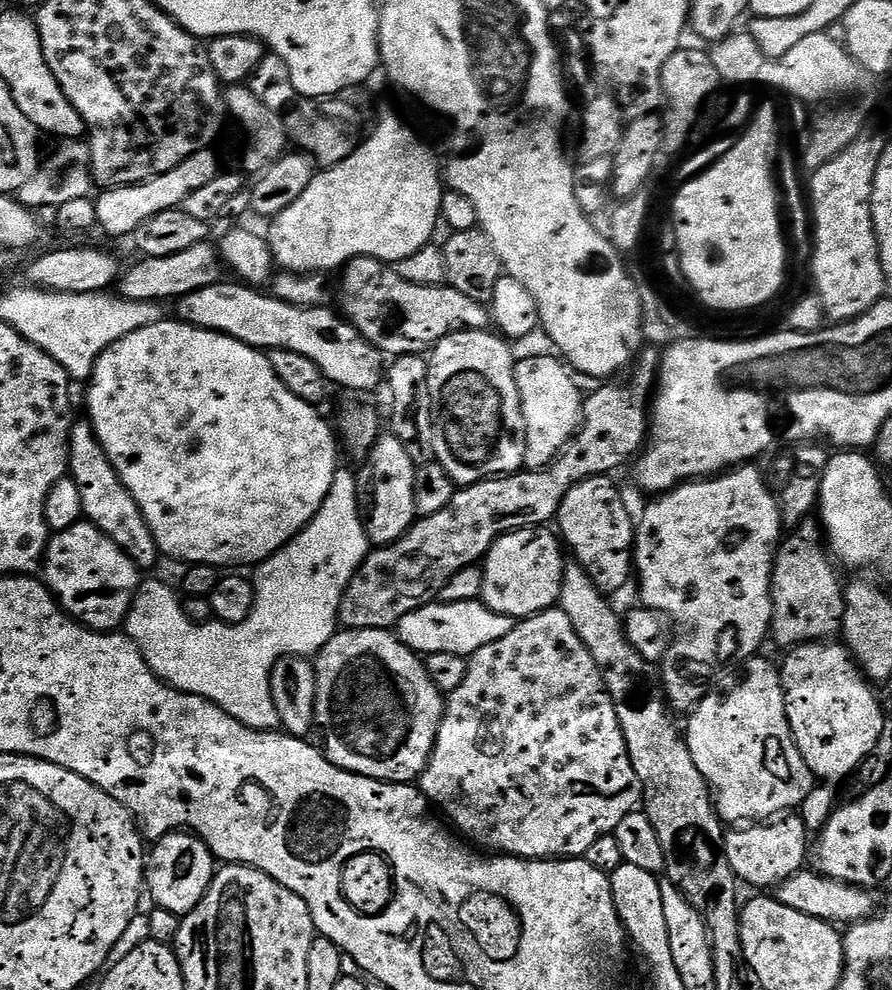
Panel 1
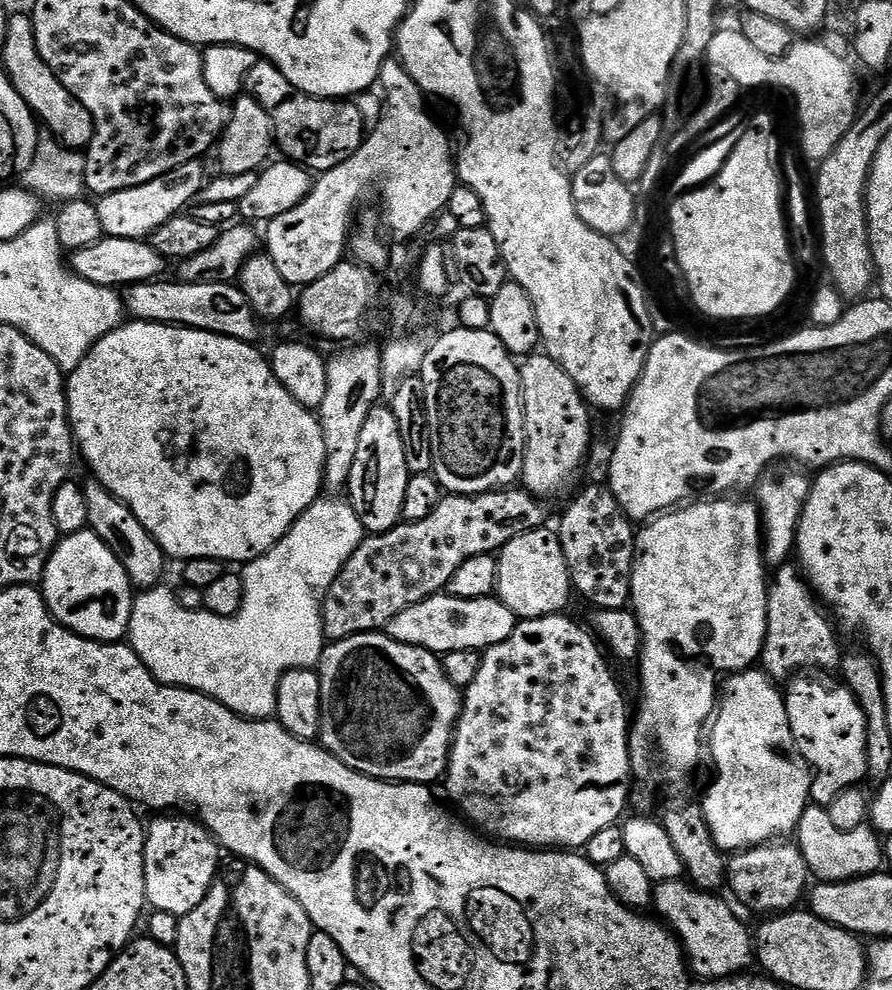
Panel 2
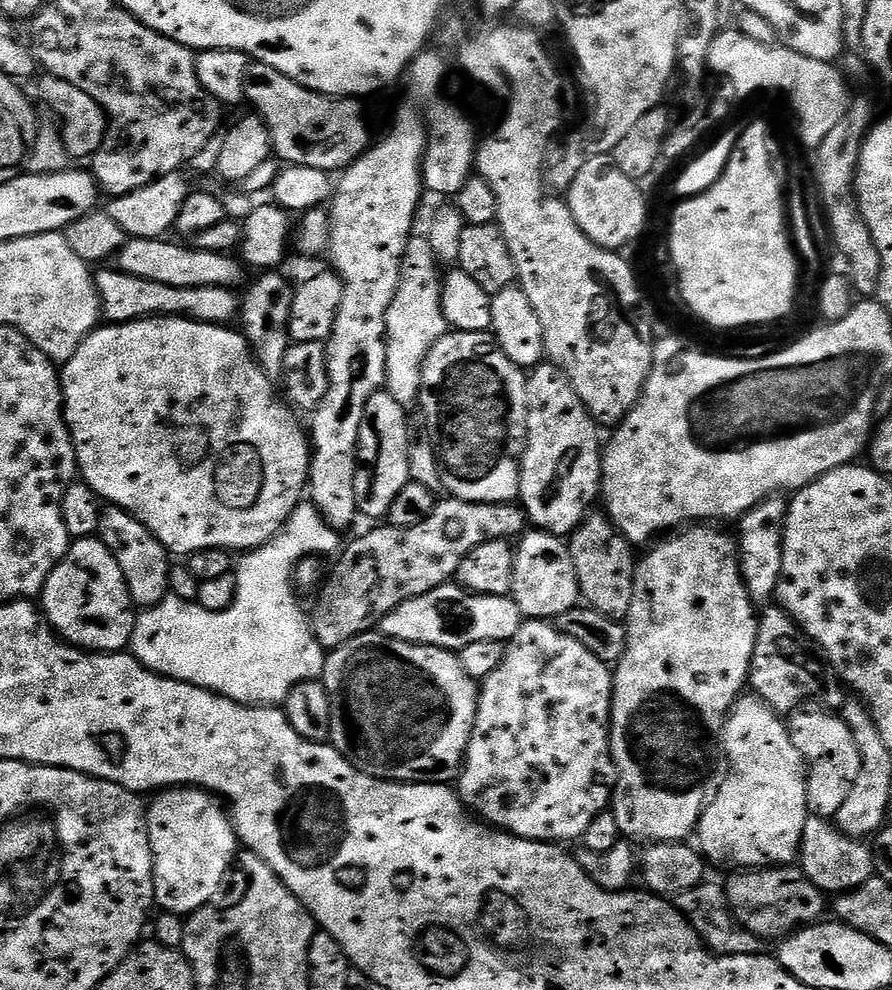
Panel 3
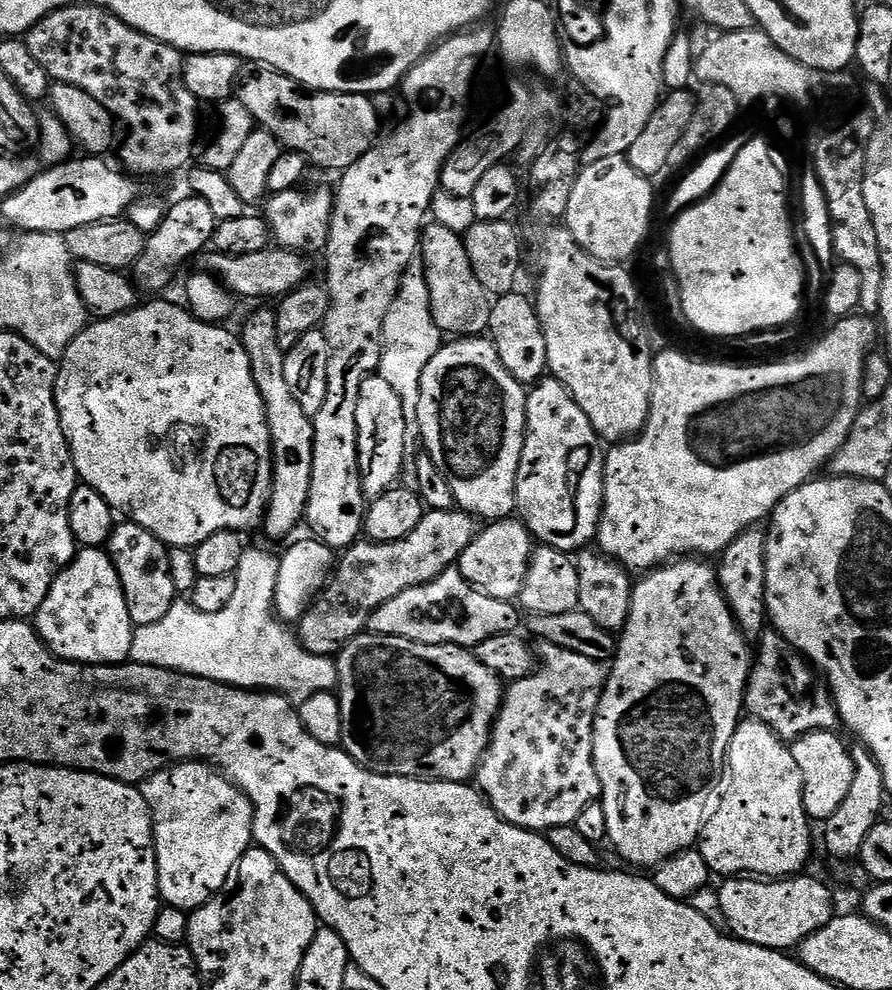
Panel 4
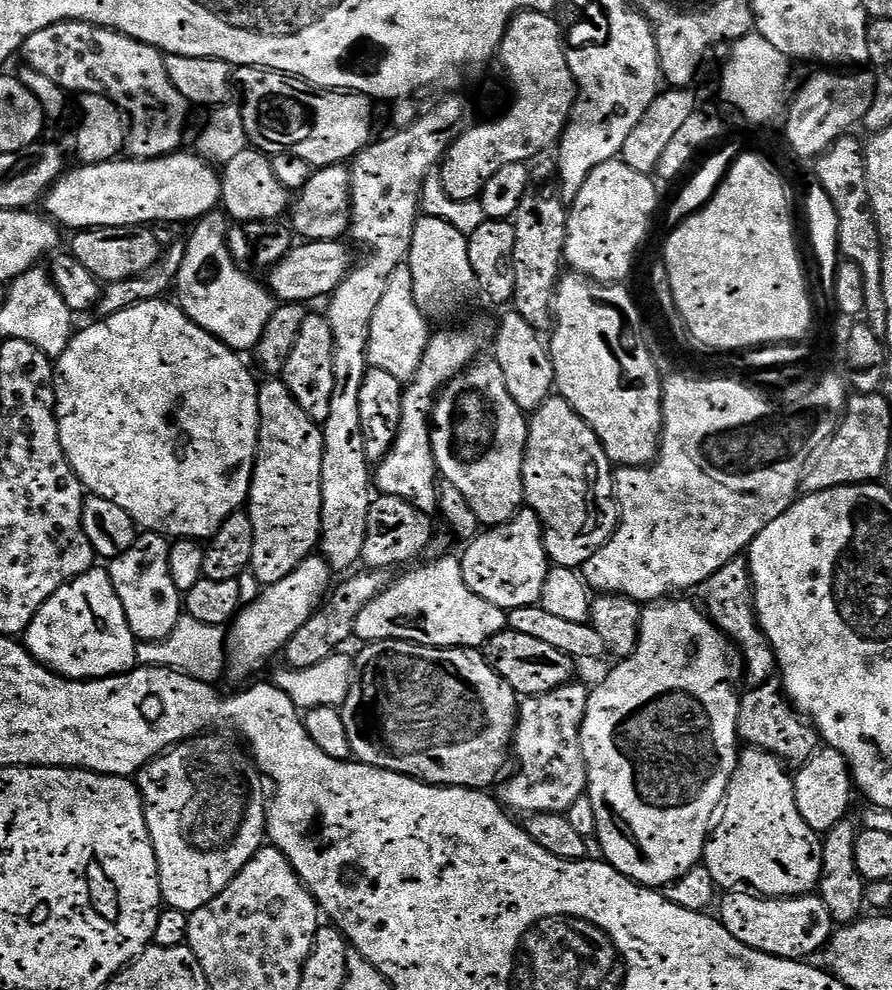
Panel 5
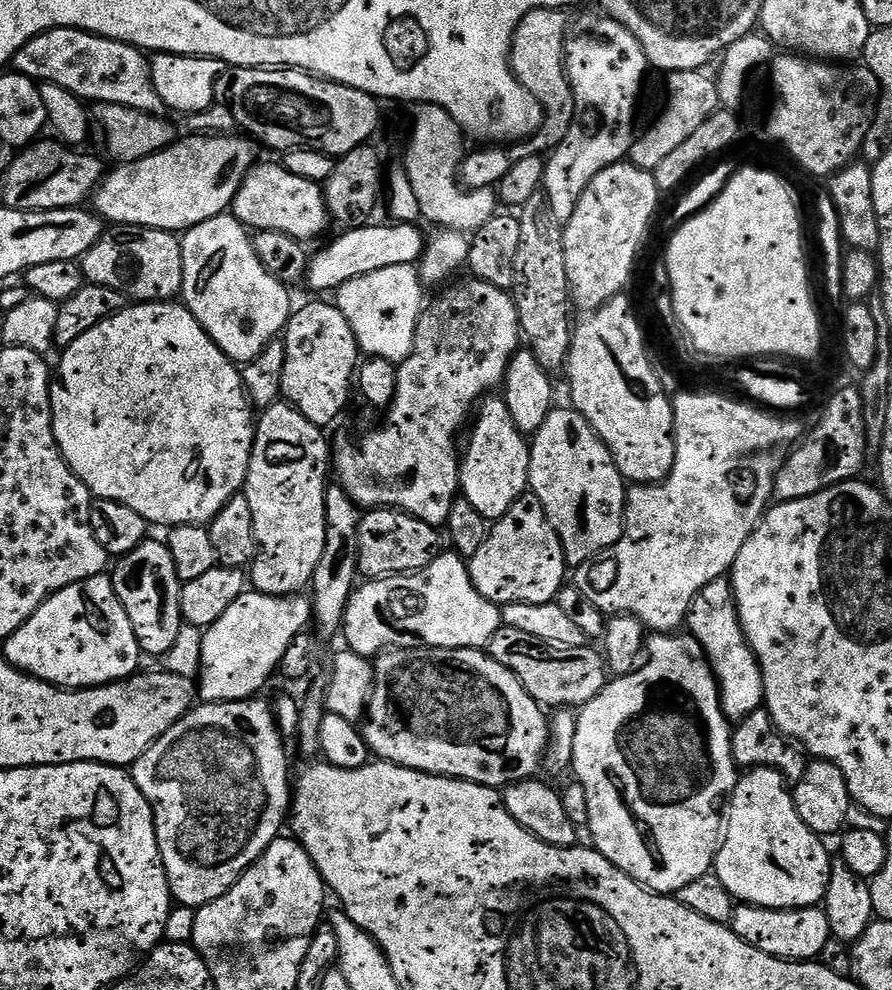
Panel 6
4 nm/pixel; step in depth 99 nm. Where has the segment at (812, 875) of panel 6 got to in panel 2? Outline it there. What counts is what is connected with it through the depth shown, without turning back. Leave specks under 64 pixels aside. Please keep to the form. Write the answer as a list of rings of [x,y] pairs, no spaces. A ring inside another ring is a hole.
[[[753,666],[729,675],[727,680],[728,685],[725,688],[723,685],[722,699],[710,724],[710,756],[712,752],[716,777],[702,799],[702,807],[710,834],[714,834],[714,842],[721,852],[735,854],[777,838],[791,837],[795,833],[802,814],[810,806],[813,771],[794,742],[790,718],[786,714],[784,692],[776,689],[779,687],[772,677]]]

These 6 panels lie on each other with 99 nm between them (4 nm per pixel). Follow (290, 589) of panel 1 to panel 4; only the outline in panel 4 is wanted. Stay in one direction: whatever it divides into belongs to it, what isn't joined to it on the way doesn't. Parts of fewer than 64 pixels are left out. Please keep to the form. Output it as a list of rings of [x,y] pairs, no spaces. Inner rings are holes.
[[[249,547],[248,552],[242,558],[242,562],[235,572],[236,589],[234,598],[230,598],[230,606],[226,610],[218,610],[218,614],[202,614],[191,602],[178,602],[159,622],[154,622],[151,626],[142,626],[136,628],[132,633],[132,655],[130,657],[133,664],[149,664],[155,668],[170,668],[173,672],[184,672],[187,676],[200,676],[204,680],[213,680],[219,684],[227,684],[230,688],[246,688],[249,690],[263,690],[265,692],[274,692],[281,696],[287,696],[293,702],[303,702],[319,692],[331,692],[338,684],[338,664],[333,657],[315,656],[307,652],[300,644],[299,635],[287,623],[277,617],[275,608],[275,586],[279,580],[280,561],[276,556],[272,557],[264,548]]]

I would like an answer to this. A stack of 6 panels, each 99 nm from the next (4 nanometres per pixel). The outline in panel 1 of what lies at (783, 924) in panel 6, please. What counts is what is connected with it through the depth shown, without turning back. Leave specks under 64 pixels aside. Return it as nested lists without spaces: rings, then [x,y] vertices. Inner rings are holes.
[[[788,814],[783,818],[773,818],[767,822],[752,822],[747,826],[736,826],[724,833],[726,858],[741,885],[756,888],[752,890],[775,890],[786,878],[798,874],[810,856],[810,833],[799,814]]]

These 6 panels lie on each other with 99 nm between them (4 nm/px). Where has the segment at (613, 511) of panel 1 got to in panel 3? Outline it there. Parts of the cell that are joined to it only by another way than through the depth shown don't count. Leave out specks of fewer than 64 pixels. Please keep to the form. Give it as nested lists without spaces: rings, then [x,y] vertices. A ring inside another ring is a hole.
[[[589,514],[584,521],[572,531],[567,541],[570,550],[570,558],[576,567],[576,577],[583,603],[593,608],[598,614],[606,614],[611,620],[623,621],[630,610],[630,602],[634,598],[634,574],[638,563],[637,549],[631,544],[622,533],[616,529],[607,515]]]

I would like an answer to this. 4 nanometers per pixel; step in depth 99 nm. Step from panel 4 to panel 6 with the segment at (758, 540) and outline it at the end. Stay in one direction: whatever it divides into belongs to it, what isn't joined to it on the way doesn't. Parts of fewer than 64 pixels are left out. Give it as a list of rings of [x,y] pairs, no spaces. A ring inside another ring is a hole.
[[[720,576],[710,582],[710,586],[702,586],[702,590],[698,590],[694,602],[690,602],[686,628],[704,648],[719,685],[720,709],[724,711],[724,717],[730,722],[738,722],[761,707],[764,703],[764,675],[740,625],[732,581],[728,576]]]

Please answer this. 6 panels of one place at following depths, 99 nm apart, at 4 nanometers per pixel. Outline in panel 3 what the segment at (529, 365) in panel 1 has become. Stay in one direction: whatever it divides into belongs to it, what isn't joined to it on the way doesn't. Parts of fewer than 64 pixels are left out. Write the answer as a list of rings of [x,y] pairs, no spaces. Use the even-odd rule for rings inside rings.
[[[541,362],[527,373],[528,389],[526,390],[526,402],[528,403],[528,442],[524,446],[524,458],[520,461],[520,495],[519,503],[522,505],[525,514],[528,515],[528,523],[533,529],[548,532],[552,536],[561,538],[571,537],[572,531],[584,521],[585,516],[593,511],[592,503],[597,503],[598,497],[602,492],[602,481],[600,478],[600,461],[602,459],[602,436],[598,431],[598,425],[593,420],[590,413],[586,410],[586,406],[582,402],[582,398],[578,398],[578,394],[574,390],[574,386],[570,382],[570,378],[566,378],[566,374],[556,364],[551,362]]]

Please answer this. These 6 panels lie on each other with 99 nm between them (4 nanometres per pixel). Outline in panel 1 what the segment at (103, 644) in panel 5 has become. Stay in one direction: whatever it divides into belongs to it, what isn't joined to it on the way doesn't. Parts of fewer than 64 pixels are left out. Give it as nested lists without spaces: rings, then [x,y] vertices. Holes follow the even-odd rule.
[[[90,522],[70,526],[70,530],[55,533],[49,539],[42,576],[61,608],[73,620],[97,632],[110,632],[125,623],[126,610],[131,608],[132,597],[142,583],[142,572],[136,563]]]

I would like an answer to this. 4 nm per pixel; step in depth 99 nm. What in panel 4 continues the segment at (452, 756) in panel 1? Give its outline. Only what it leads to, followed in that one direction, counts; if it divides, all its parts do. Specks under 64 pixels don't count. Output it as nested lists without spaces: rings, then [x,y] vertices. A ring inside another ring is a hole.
[[[541,643],[539,647],[539,667],[533,671],[532,675],[521,680],[513,680],[507,685],[504,703],[500,705],[500,712],[496,716],[495,724],[492,725],[492,738],[488,741],[488,749],[485,750],[482,762],[476,770],[474,784],[480,795],[488,801],[488,805],[503,820],[519,828],[525,828],[528,832],[547,834],[549,830],[558,826],[575,825],[578,814],[582,814],[582,810],[586,810],[586,806],[595,804],[600,799],[600,779],[598,770],[594,766],[594,718],[604,693],[606,672],[605,669],[600,669],[603,668],[601,661],[591,660],[582,654],[574,654],[574,650],[562,650],[562,646],[546,643]]]

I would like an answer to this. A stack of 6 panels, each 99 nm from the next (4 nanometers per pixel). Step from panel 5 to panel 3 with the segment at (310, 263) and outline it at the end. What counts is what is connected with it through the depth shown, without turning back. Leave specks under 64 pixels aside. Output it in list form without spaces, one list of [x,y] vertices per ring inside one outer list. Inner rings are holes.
[[[161,238],[158,240],[129,239],[114,257],[115,267],[126,274],[134,274],[134,278],[146,278],[150,282],[162,282],[162,286],[178,286],[179,288],[201,288],[202,286],[214,286],[215,288],[239,289],[239,284],[245,283],[244,272],[246,268],[235,255],[226,252],[211,252],[189,246],[183,248],[180,244],[171,244],[171,239]]]

